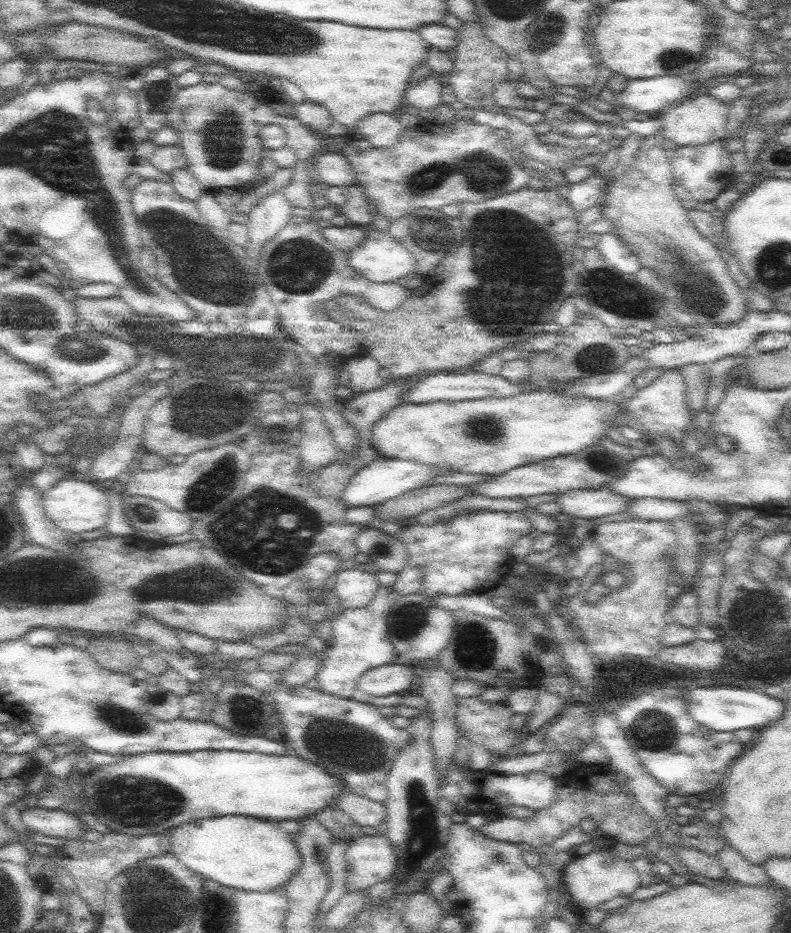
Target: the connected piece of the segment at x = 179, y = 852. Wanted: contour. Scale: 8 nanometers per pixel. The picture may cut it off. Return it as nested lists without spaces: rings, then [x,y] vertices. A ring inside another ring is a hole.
[[[217,816],[208,820],[190,821],[188,824],[170,829],[169,851],[184,864],[184,866],[202,874],[206,879],[216,880],[224,886],[242,888],[244,891],[268,892],[274,888],[286,886],[286,881],[294,877],[300,869],[300,850],[292,835],[278,824],[258,820],[254,816]]]

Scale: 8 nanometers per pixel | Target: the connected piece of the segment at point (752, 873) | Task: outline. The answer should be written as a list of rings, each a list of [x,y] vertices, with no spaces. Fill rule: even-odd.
[[[727,842],[717,857],[723,864],[729,879],[741,882],[743,885],[775,884],[775,881],[766,874],[766,870],[762,865],[753,865]]]

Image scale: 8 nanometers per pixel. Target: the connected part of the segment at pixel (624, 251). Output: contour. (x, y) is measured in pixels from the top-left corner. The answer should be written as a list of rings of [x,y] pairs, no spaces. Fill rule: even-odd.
[[[616,231],[597,233],[597,247],[607,264],[616,271],[626,274],[637,274],[640,270],[640,258],[624,243]]]

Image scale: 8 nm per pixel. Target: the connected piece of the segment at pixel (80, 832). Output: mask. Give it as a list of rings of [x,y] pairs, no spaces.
[[[28,807],[21,812],[22,822],[34,833],[42,833],[54,838],[84,839],[86,822],[82,818],[74,818],[64,808],[44,809]]]

